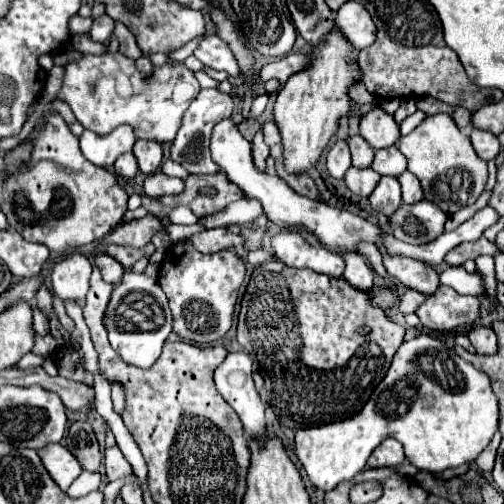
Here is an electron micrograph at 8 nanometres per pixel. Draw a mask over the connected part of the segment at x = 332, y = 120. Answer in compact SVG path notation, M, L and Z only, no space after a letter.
M336 27L318 43L310 53L310 65L294 73L276 95L274 121L282 135L284 163L290 173L308 171L328 145L330 137L338 129L338 119L350 111L350 87L362 79L362 69L356 65L356 51L342 39L342 31Z

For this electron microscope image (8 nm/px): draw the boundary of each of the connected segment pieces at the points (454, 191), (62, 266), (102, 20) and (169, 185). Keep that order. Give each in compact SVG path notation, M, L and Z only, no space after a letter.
M440 113L426 117L410 135L400 139L398 149L408 159L408 171L420 179L424 199L436 203L446 215L454 215L462 207L474 205L486 189L486 161L476 155L470 139L460 133L450 115Z
M70 253L52 267L52 291L60 299L82 301L88 291L92 265L84 253Z
M104 14L94 21L92 29L90 29L90 35L94 41L104 43L112 37L112 31L114 31L114 21L108 15Z
M156 171L146 177L144 181L144 193L148 197L160 197L160 195L174 195L184 189L184 181L178 177L164 175L162 171Z

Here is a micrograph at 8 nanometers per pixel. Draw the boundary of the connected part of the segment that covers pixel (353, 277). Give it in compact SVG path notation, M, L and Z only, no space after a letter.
M346 251L346 253L338 253L344 259L344 273L342 277L356 289L368 289L374 281L374 271L370 267L370 263L366 261L364 255L356 253L356 251Z

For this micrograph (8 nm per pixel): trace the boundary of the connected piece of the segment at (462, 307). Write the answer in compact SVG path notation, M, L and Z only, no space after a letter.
M440 285L438 291L416 309L420 323L432 331L450 333L458 327L472 327L480 317L480 301L472 295L458 295Z

